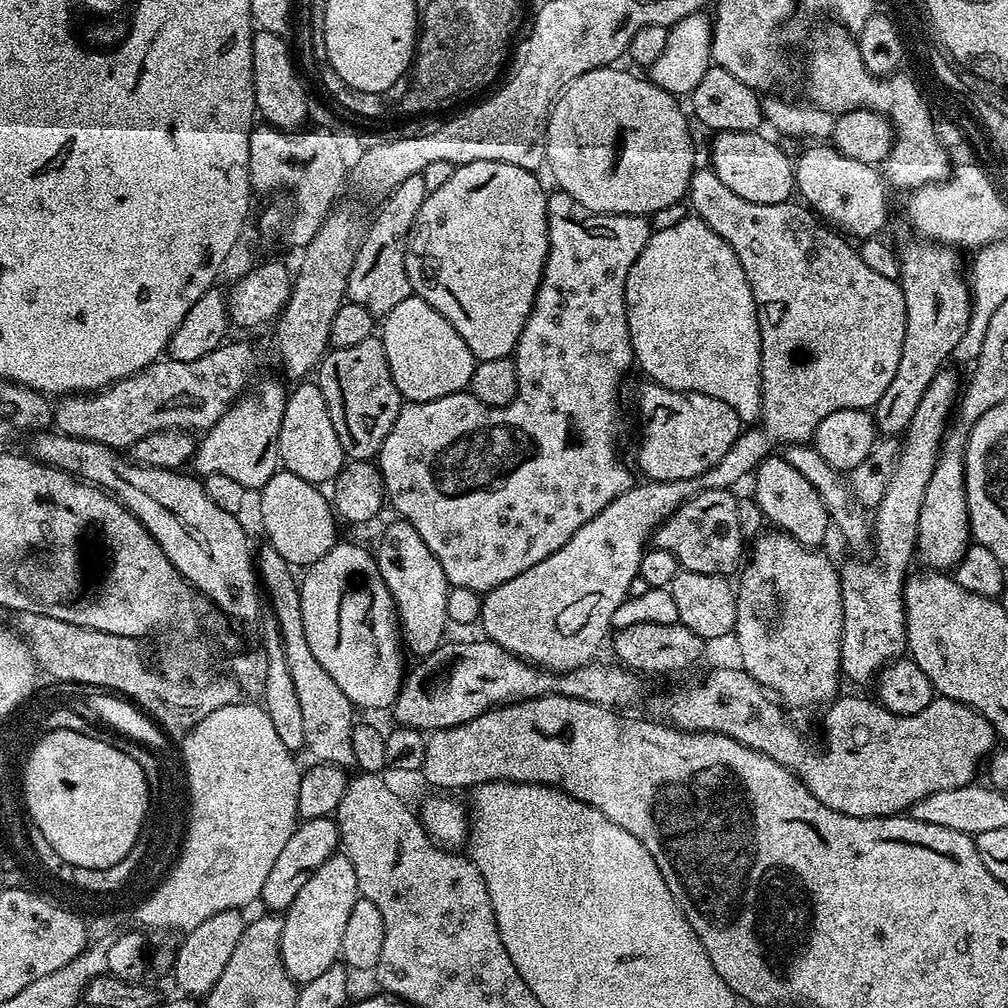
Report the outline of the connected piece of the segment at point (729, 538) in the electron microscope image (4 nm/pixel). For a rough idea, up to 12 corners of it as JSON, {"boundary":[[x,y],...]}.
{"boundary":[[690,497],[656,527],[685,572],[731,577],[746,548],[737,497]]}

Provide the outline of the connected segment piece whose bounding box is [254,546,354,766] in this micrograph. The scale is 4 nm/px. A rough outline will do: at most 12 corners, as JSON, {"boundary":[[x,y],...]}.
{"boundary":[[271,546],[254,560],[268,587],[302,710],[307,754],[348,766],[354,705],[302,630],[300,585]]}

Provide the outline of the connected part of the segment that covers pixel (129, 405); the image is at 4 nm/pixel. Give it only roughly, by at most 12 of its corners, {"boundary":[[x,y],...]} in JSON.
{"boundary":[[225,342],[194,362],[55,401],[63,436],[117,450],[203,433],[249,387],[256,356]]}

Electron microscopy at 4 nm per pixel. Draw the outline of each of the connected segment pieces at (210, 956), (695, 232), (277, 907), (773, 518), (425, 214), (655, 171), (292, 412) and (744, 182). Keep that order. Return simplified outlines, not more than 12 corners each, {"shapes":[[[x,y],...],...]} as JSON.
{"shapes":[[[218,910],[183,933],[170,975],[203,998],[222,978],[245,913]],[[699,216],[626,274],[632,355],[663,388],[759,421],[760,327]],[[331,815],[301,819],[260,900],[283,913],[322,862],[337,855]],[[769,454],[751,495],[773,529],[807,548],[830,532],[814,486]],[[470,162],[429,192],[413,293],[511,357],[548,257],[539,175]],[[620,66],[548,113],[547,171],[588,212],[647,216],[698,167],[681,101]],[[319,383],[288,392],[280,463],[317,486],[346,457]],[[763,131],[717,132],[710,167],[755,204],[787,204],[796,170]]]}

